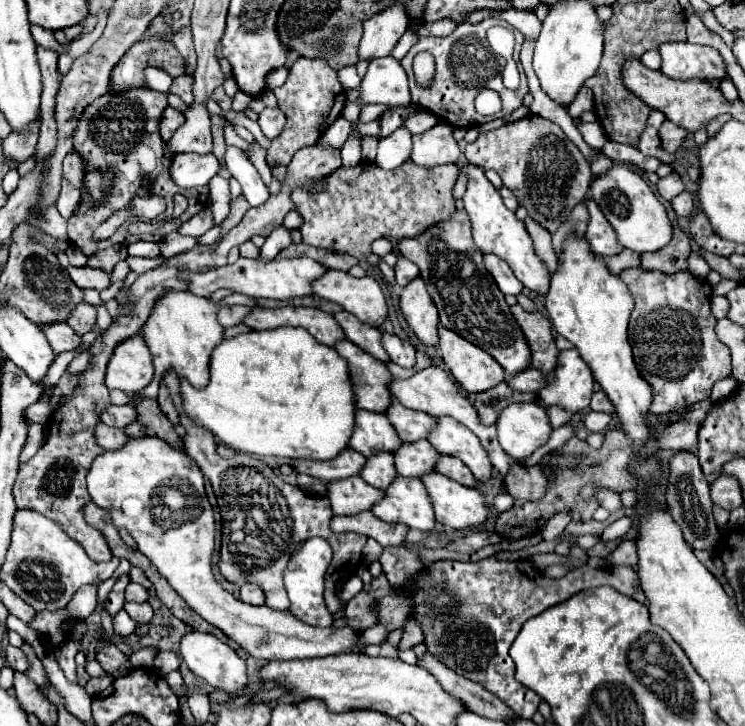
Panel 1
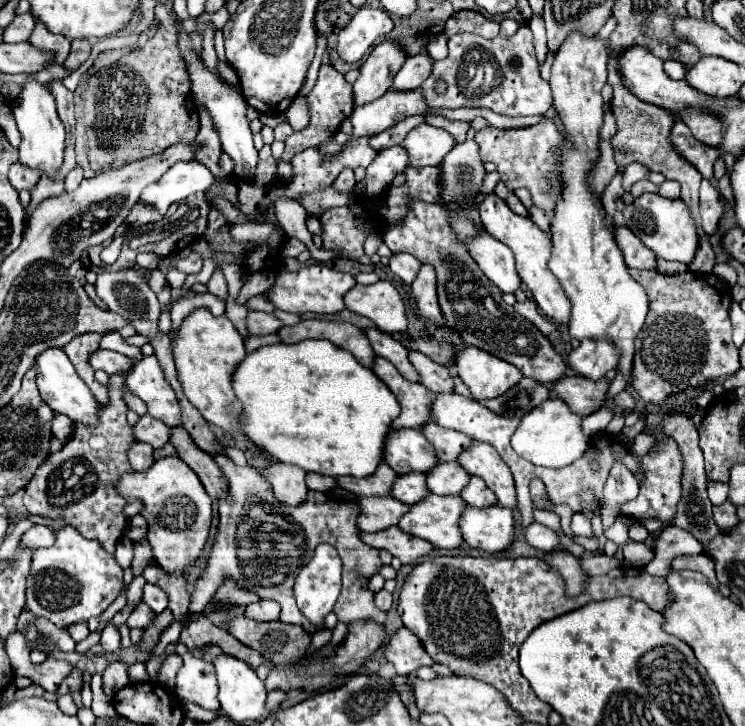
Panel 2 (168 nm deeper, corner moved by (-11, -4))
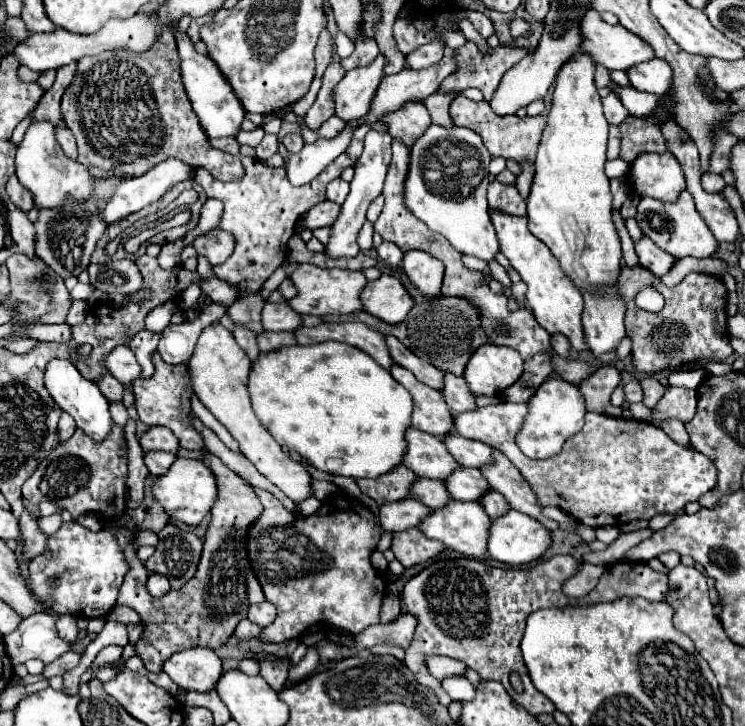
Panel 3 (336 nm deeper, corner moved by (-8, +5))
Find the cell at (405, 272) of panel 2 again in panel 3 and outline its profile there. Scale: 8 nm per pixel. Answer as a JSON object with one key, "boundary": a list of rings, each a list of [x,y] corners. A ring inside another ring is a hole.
{"boundary":[[[383,240],[375,250],[377,250],[379,258],[383,258],[383,260],[385,260],[387,264],[391,264],[391,266],[399,266],[401,260],[403,260],[403,252],[401,252],[393,242]]]}

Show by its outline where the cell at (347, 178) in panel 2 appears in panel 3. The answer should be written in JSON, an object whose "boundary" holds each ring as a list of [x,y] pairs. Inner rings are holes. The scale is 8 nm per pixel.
{"boundary":[[[341,178],[333,180],[329,186],[327,186],[327,200],[335,202],[335,204],[343,204],[345,202],[345,196],[349,194],[349,184]]]}

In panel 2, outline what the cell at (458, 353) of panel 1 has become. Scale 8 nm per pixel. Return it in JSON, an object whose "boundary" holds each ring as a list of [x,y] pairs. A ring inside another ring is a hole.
{"boundary":[[[470,345],[460,349],[456,357],[456,375],[468,385],[470,393],[478,401],[506,393],[522,379],[522,373],[514,365]]]}

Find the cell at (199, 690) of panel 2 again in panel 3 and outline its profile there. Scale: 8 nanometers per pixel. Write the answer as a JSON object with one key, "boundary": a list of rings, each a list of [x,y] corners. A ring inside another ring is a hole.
{"boundary":[[[189,648],[173,654],[165,664],[163,672],[183,690],[207,692],[215,688],[223,668],[221,658],[209,648]]]}

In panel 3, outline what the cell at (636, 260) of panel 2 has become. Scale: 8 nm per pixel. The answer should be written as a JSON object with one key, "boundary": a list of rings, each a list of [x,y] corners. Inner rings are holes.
{"boundary":[[[643,236],[641,240],[635,242],[635,250],[637,250],[637,256],[639,256],[639,264],[643,268],[649,268],[655,276],[667,274],[673,268],[673,264],[677,262],[677,258],[673,258],[671,254],[667,254],[665,250],[661,250],[647,236]]]}

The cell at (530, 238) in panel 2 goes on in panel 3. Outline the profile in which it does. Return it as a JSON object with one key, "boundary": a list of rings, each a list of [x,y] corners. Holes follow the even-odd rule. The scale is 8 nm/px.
{"boundary":[[[491,212],[491,222],[497,232],[499,250],[509,260],[509,264],[519,272],[521,280],[529,286],[527,290],[527,304],[539,322],[549,334],[563,334],[571,348],[577,352],[585,352],[585,336],[581,326],[581,312],[583,312],[583,298],[575,284],[571,284],[569,276],[561,272],[561,266],[557,264],[557,258],[527,230],[527,218],[509,216],[501,212]]]}

